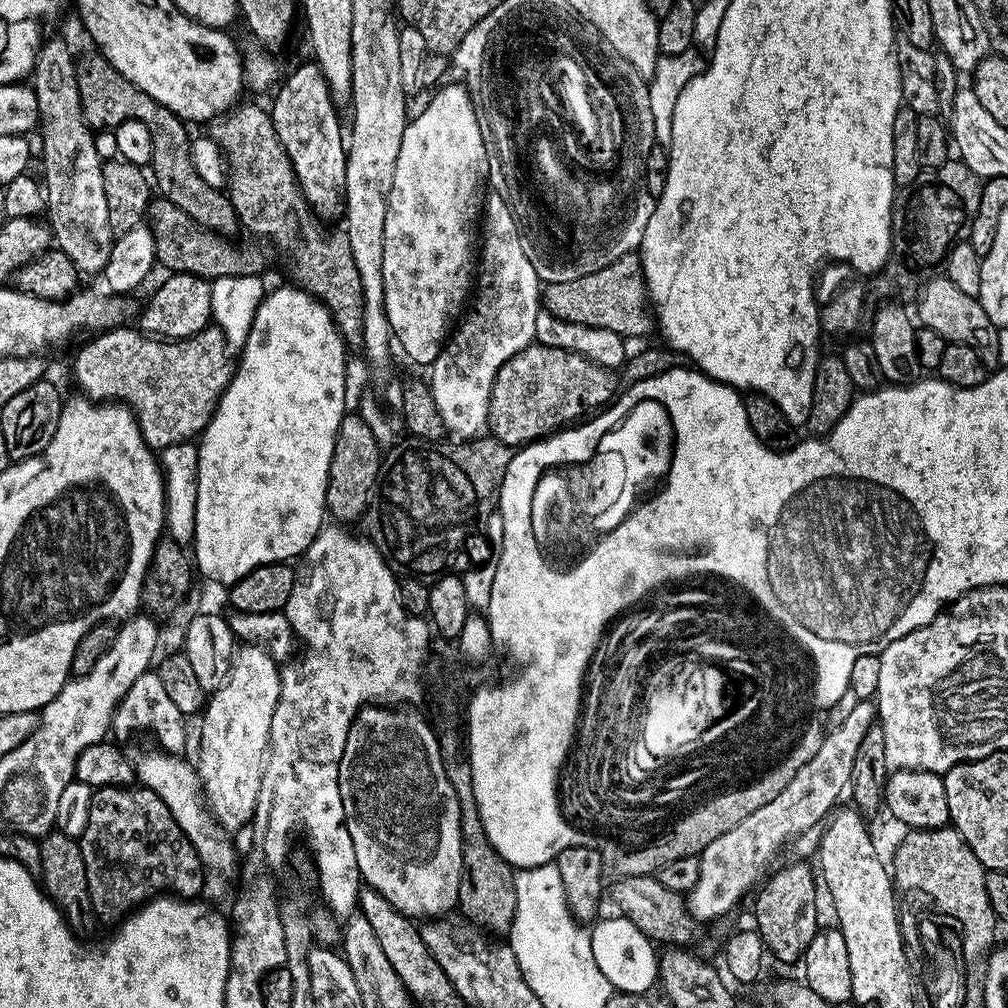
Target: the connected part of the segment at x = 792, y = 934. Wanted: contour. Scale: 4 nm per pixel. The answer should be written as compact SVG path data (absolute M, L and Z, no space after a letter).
M793 863L794 864L786 865L785 868L778 869L776 873L773 871L771 875L759 885L758 891L755 893L755 896L757 895L756 924L754 923L755 931L760 934L767 955L771 957L771 959L773 956L774 959L781 960L782 963L789 964L789 966L803 961L804 952L810 946L810 942L816 937L818 931L818 925L816 925L816 884L818 888L817 873L814 871L813 865L811 868L811 863Z

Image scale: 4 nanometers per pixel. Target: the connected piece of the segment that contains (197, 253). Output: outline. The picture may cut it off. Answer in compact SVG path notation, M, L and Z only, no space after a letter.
M153 199L148 206L146 223L154 238L156 264L168 268L164 270L169 273L185 272L211 282L227 276L260 276L268 268L269 249L263 243L248 239L249 241L244 240L241 244L232 244L236 242L219 232L209 232L194 218L178 210L178 206L174 206L169 200Z

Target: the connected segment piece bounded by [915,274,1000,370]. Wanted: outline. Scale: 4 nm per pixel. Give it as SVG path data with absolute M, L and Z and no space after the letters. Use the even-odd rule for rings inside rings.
M937 275L937 280L932 280L924 289L921 287L920 301L916 304L915 315L920 315L919 323L925 328L935 330L942 334L942 338L950 344L965 344L970 346L982 358L982 362L990 370L995 369L1000 364L1000 355L998 354L998 338L1000 329L986 318L986 310L982 310L979 299L970 294L962 294L954 282L950 282L947 276Z

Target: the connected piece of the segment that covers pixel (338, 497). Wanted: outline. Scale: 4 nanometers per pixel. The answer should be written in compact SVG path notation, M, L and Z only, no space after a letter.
M346 414L338 426L334 454L330 458L330 474L326 486L326 512L333 521L359 521L368 511L376 478L380 474L382 445L376 440L370 426L359 414Z

